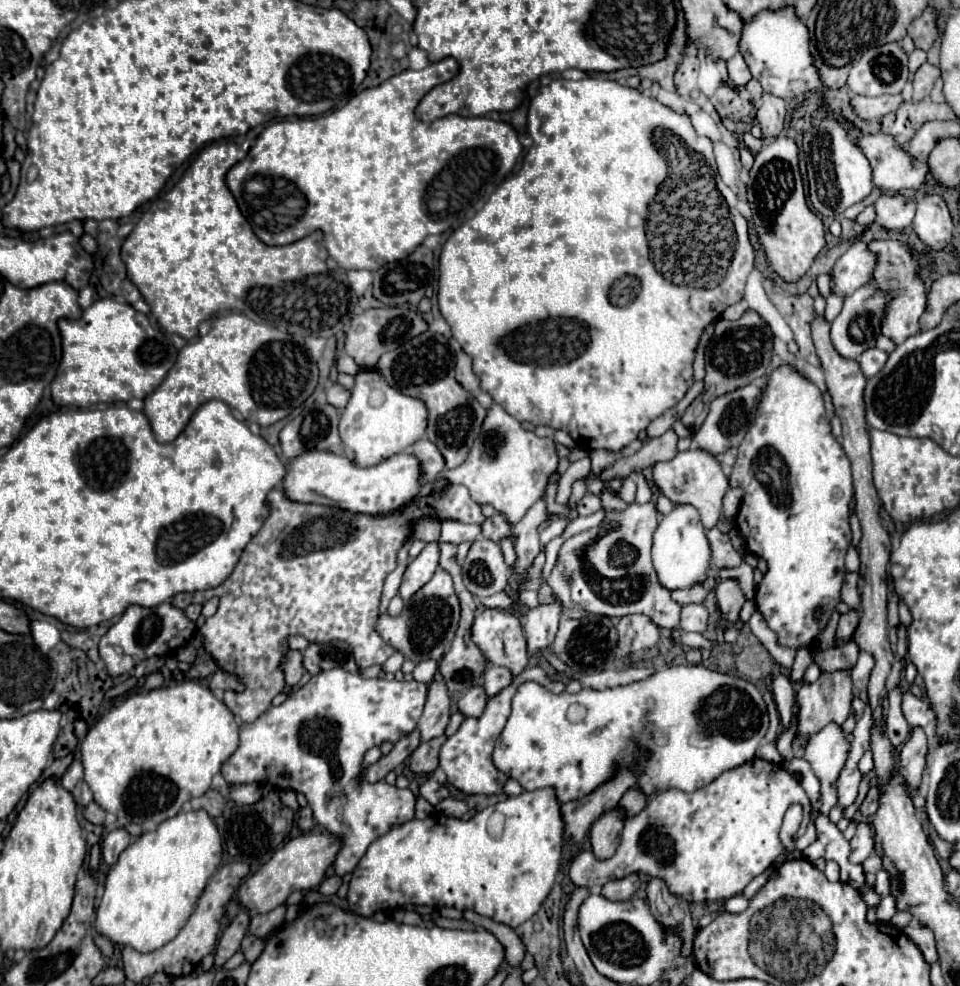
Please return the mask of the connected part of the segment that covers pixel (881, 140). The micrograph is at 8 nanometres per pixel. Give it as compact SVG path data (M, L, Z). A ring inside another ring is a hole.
M863 135L855 141L855 145L871 163L875 187L883 191L919 189L925 181L925 175L929 173L925 163L913 161L905 151L897 149L889 135Z

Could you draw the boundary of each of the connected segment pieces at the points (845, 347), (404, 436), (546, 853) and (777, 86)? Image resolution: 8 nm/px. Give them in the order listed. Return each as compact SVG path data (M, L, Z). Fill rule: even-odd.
M863 285L853 295L849 295L849 299L845 299L841 313L831 323L831 343L841 357L857 359L865 349L875 347L875 339L879 337L879 329L881 329L885 303L887 303L887 297L869 285Z
M365 369L355 375L355 387L351 389L351 399L345 407L345 411L341 413L341 421L339 421L339 435L343 439L345 455L355 465L371 467L371 465L377 465L377 463L389 459L391 455L409 451L409 447L425 435L425 427L427 427L427 411L425 411L425 403L421 403L421 399L401 395L399 391L389 387L389 383L385 383L385 377L377 369L375 371Z
M553 789L525 791L519 797L507 797L495 807L479 811L469 821L447 817L443 813L433 813L425 819L411 819L403 825L391 827L385 835L381 835L369 845L367 853L361 857L359 865L353 871L347 903L353 913L365 917L401 905L455 907L459 911L471 909L479 915L491 917L493 921L505 923L515 929L539 911L543 899L549 895L553 887L555 875L559 871L559 857L563 845L561 835L561 811L553 795ZM493 811L501 811L505 815L505 833L501 839L491 837L485 829L487 819Z
M785 7L781 11L761 11L753 21L745 23L739 53L745 57L753 79L761 83L765 93L781 99L793 99L821 85L809 53L807 27L801 19L797 19L793 7Z

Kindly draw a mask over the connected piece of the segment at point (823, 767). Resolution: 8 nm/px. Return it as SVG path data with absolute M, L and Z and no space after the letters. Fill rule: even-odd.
M831 723L813 735L805 749L805 759L811 763L813 773L821 779L821 813L827 815L831 807L835 807L837 797L833 791L833 783L845 765L845 759L851 749L853 735L845 735L841 727Z

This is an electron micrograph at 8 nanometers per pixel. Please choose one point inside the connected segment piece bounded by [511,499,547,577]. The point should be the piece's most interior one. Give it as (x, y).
(525, 536)

